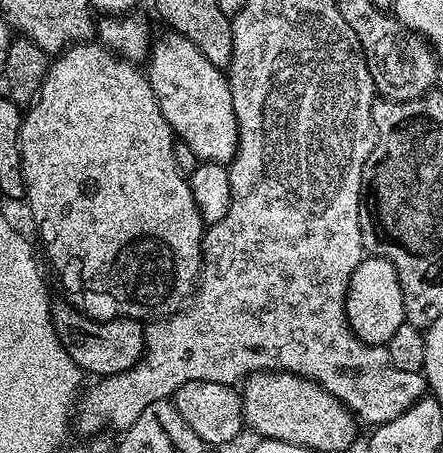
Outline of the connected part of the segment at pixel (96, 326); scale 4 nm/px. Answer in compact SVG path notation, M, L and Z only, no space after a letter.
M70 303L55 304L52 312L56 335L83 374L94 373L95 378L110 377L114 373L128 371L142 358L142 352L146 349L146 334L141 320L117 317L115 321L93 321Z

